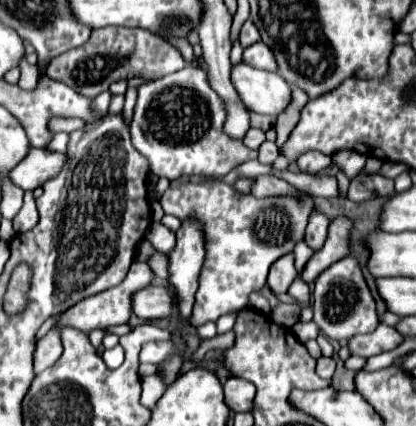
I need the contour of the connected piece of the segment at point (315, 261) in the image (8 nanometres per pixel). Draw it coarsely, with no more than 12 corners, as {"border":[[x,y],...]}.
{"border":[[330,221],[324,247],[314,251],[300,271],[312,283],[320,271],[350,253],[354,221]]}

